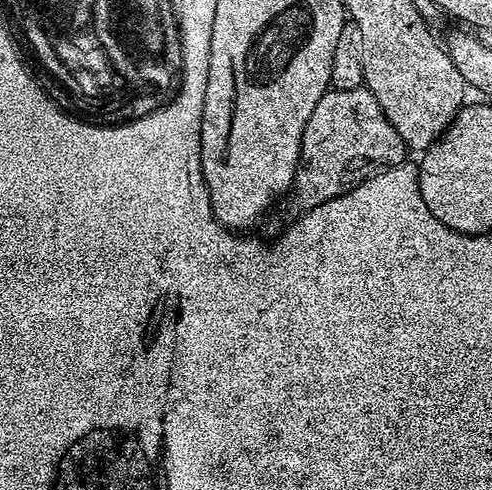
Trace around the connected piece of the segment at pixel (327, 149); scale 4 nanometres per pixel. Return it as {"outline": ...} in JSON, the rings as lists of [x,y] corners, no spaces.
{"outline":[[[364,86],[350,90],[330,88],[319,104],[315,104],[315,112],[311,112],[307,128],[303,128],[301,159],[291,198],[297,201],[301,212],[322,206],[327,200],[349,193],[371,175],[390,170],[406,158],[405,142],[399,132],[395,132],[391,120],[387,120],[383,108],[379,108],[379,100],[375,100],[372,92]]]}

